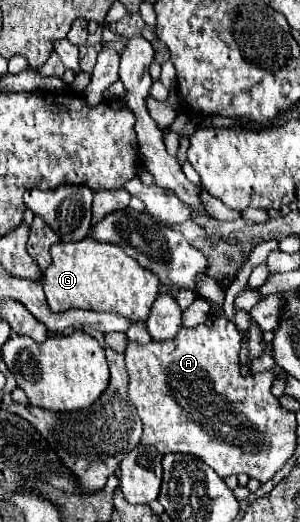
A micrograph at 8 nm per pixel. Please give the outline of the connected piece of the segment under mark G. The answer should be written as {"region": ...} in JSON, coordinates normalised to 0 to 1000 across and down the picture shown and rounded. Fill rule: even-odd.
{"region":[[[290,454],[257,466],[190,466],[170,473],[170,496],[177,504],[150,515],[150,569],[163,588],[190,596],[223,596],[223,592],[297,592],[297,596],[350,596],[350,600],[390,600],[403,607],[443,611],[443,615],[490,615],[497,592],[510,577],[530,565],[530,534],[510,531],[510,523],[483,511],[470,511],[450,496],[417,489],[403,473],[370,469],[370,466],[323,466],[317,458]]]}

